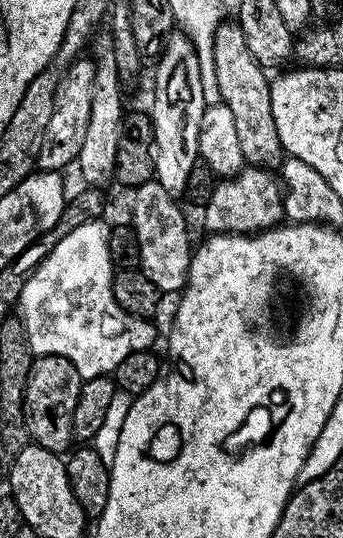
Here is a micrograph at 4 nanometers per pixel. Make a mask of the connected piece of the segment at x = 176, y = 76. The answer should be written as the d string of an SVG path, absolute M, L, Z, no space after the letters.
M184 33L169 35L156 67L156 92L152 95L152 124L156 138L155 182L161 183L174 197L188 186L192 168L197 166L200 146L198 137L202 129L202 113L206 106L202 93L202 73L198 53L192 40Z

